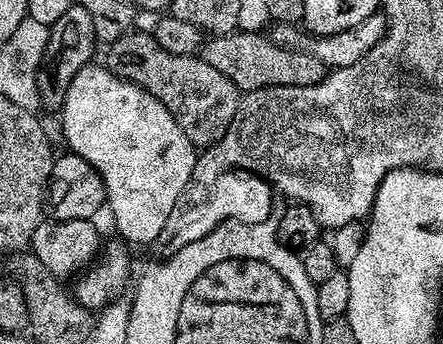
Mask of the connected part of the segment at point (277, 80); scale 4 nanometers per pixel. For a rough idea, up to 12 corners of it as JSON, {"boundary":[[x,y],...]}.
{"boundary":[[237,29],[209,37],[199,57],[242,92],[318,84],[306,50]]}

